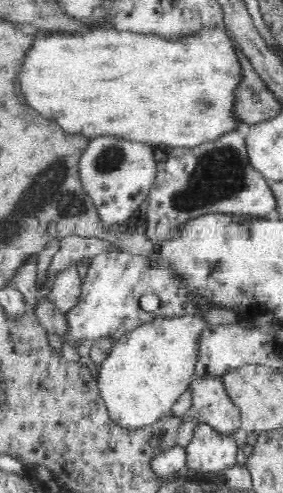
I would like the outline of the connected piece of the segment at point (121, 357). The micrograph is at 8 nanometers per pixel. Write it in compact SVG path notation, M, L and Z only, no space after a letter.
M197 315L155 317L115 340L96 380L111 419L121 427L141 428L171 412L179 396L196 380L201 339L209 326L205 317Z

